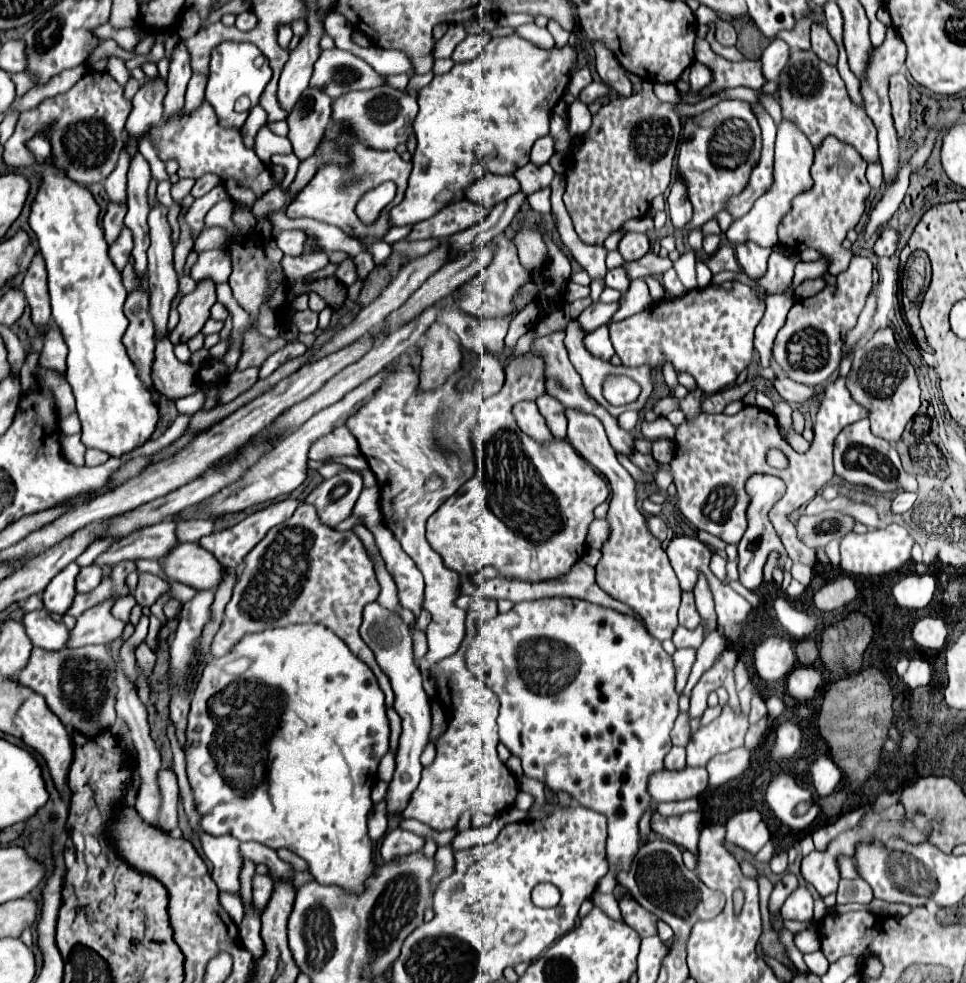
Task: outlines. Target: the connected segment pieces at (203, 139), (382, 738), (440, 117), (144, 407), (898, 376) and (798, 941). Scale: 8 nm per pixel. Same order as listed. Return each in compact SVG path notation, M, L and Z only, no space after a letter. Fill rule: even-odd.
M193 72L191 80L189 80L189 86L187 86L187 96L185 96L185 112L191 112L191 114L181 112L181 114L177 114L177 118L173 118L173 122L163 122L161 126L153 126L153 130L149 130L149 136L153 140L157 156L163 162L167 162L165 166L169 176L173 176L177 172L179 178L197 180L197 178L201 178L203 174L209 174L209 172L217 174L223 180L231 200L241 204L241 210L237 210L233 214L233 220L241 228L245 226L243 230L249 232L249 230L255 230L255 216L249 212L249 208L267 190L273 188L275 180L273 180L269 168L257 158L255 150L245 146L245 142L241 138L241 132L233 130L233 128L223 128L217 122L217 112L213 110L213 106L209 106L209 102L203 100L205 82L207 82L207 76ZM169 160L177 160L177 162L169 162Z
M297 624L285 628L273 628L259 634L247 634L227 656L213 658L199 680L197 692L191 700L189 724L187 724L187 776L195 794L195 804L201 814L203 832L213 836L231 834L239 842L259 842L273 850L289 848L301 856L309 872L319 884L337 884L355 894L363 888L363 882L373 872L373 842L367 836L367 814L373 808L371 786L375 784L375 774L379 760L389 752L389 718L385 708L385 696L377 686L377 678L365 662L361 662L329 628L321 624Z
M511 34L493 38L493 42L489 42L473 62L459 62L449 72L435 76L427 88L419 92L419 114L413 122L413 132L417 136L413 172L409 176L409 188L403 202L389 212L389 224L409 226L431 218L449 202L459 200L459 194L481 178L481 172L513 174L517 168L525 166L535 140L549 134L551 112L569 84L575 62L577 48L569 44L563 48L545 50L519 34ZM477 164L480 172L476 173Z
M55 168L43 170L43 184L35 196L29 224L37 236L41 256L47 264L53 320L59 326L69 348L65 378L71 384L73 396L77 400L77 414L81 420L81 436L85 446L105 450L111 456L121 456L123 452L131 452L151 438L159 414L153 396L149 394L145 382L141 382L137 368L129 360L127 350L121 342L127 328L127 318L123 314L127 290L121 282L121 272L115 268L113 260L107 254L107 242L103 238L97 216L99 206L85 186L75 184Z
M889 326L877 330L863 348L853 352L851 376L847 376L847 388L853 394L853 400L865 410L869 410L871 432L881 436L889 444L899 442L907 422L917 414L921 406L921 388L915 374L915 368L907 356L899 350L893 330Z
M803 930L799 934L795 934L795 946L803 952L803 954L809 954L809 952L817 952L821 948L821 940L815 932L811 930Z

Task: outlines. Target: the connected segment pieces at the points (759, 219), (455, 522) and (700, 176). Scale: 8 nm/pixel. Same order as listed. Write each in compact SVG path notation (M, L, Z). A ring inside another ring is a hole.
M787 118L781 120L781 124L777 126L777 142L775 142L775 182L773 186L761 196L757 198L757 202L753 204L753 208L741 216L739 220L733 222L733 226L725 232L727 240L733 246L745 244L745 242L755 242L757 246L763 248L773 248L777 246L777 226L781 222L781 218L787 214L791 200L809 190L813 180L809 176L809 168L813 164L813 146L809 144L807 136L801 134L801 130L797 130L797 126L793 126L793 122L789 122Z
M529 350L527 354L521 354L517 358L511 358L507 364L505 364L505 386L501 388L499 394L491 396L485 400L483 408L479 410L479 422L473 426L471 430L471 440L473 440L473 446L475 446L475 458L477 458L477 474L465 482L447 502L441 504L441 508L427 520L427 542L431 544L431 548L443 558L445 566L449 570L455 570L459 576L473 576L473 574L481 571L486 566L495 566L499 570L501 576L505 578L521 578L521 580L529 580L529 582L541 582L541 580L549 580L549 578L557 578L557 576L563 576L569 572L569 568L585 554L587 550L587 534L589 534L589 526L591 522L595 520L593 516L593 510L595 506L599 506L601 502L607 500L609 496L609 486L605 482L605 478L601 478L597 474L597 470L593 466L589 466L575 450L569 442L555 442L555 444L537 444L533 442L531 438L527 438L527 434L521 432L521 428L515 426L515 418L513 418L513 406L517 402L523 402L523 400L535 400L539 398L541 394L545 394L545 362L541 358L541 354L535 354L533 350Z
M725 100L713 106L711 110L691 116L685 120L683 136L679 144L679 164L677 164L677 176L685 182L687 198L693 204L693 220L689 222L689 228L703 226L711 218L715 218L721 210L727 208L727 200L741 194L747 184L753 168L757 166L761 156L761 130L757 130L757 118L753 116L751 104L743 100Z

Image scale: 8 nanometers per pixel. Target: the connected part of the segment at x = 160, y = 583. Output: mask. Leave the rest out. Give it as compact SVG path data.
M143 572L143 574L139 574L139 584L133 594L135 594L139 606L153 606L155 600L163 592L169 592L169 584L165 580L161 580L159 576Z

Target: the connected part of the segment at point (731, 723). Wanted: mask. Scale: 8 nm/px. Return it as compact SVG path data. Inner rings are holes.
M723 708L721 716L701 726L687 744L687 766L705 766L709 758L744 745L749 728L747 716L735 716L731 708Z

